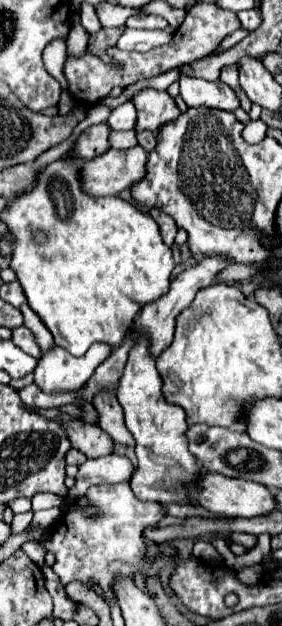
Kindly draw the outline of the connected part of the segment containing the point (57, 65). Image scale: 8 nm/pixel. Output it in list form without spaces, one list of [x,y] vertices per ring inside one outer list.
[[[64,38],[52,40],[42,52],[42,60],[44,60],[44,66],[50,72],[50,76],[54,76],[62,84],[62,88],[66,90],[68,82],[66,82],[64,72],[62,72],[64,62],[66,62],[66,40]]]

